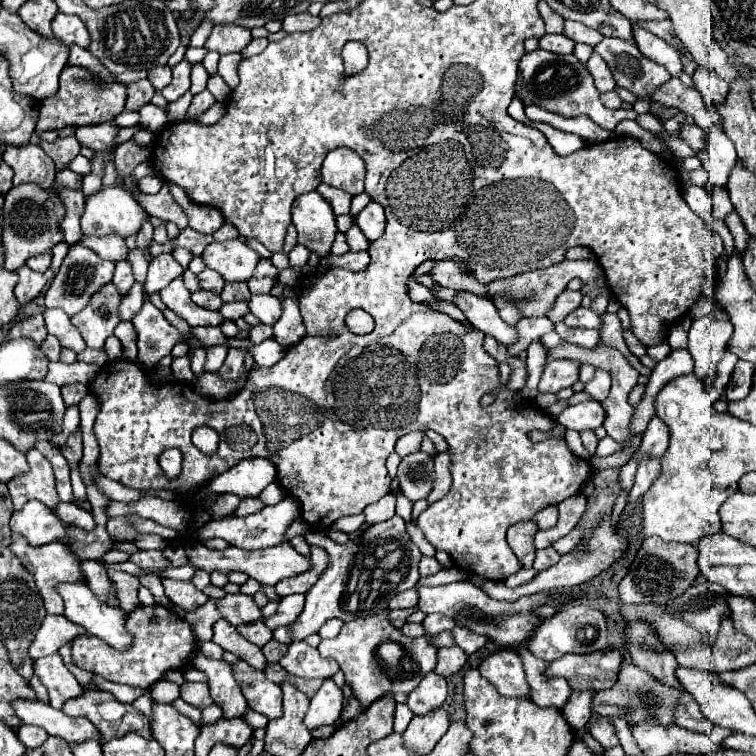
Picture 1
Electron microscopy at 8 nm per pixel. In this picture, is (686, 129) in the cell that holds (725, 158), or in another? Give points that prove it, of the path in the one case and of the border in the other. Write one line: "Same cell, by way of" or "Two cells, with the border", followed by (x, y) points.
Two cells, with the border (697, 155), (699, 152), (701, 152), (701, 150), (704, 150), (706, 146), (704, 133)

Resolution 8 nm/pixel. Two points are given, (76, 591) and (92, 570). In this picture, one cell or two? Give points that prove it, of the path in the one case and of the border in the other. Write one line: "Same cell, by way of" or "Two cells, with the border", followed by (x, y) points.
Two cells, with the border (86, 581), (87, 586), (96, 593), (99, 600), (112, 607), (119, 606)

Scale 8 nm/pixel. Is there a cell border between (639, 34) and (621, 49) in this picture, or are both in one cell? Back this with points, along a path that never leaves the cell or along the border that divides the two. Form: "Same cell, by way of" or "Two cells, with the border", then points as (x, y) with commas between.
Two cells, with the border (632, 39), (639, 49), (640, 55), (652, 60), (652, 63), (660, 64), (660, 67), (665, 67), (672, 77)

